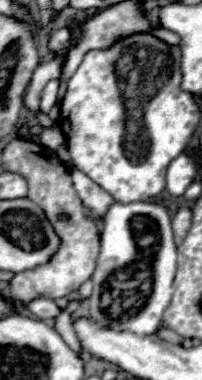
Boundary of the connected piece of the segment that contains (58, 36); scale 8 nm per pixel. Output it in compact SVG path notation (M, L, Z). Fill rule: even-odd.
M63 27L58 29L50 36L48 47L50 51L57 53L71 38L69 28Z

